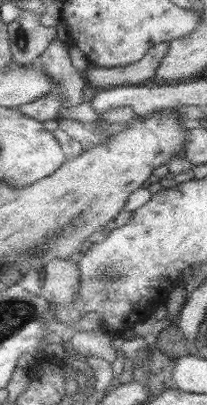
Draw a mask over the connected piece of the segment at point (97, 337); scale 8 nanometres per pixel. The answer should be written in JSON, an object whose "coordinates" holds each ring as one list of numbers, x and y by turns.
{"coordinates":[[102,326,91,332,77,332,68,341,68,344,78,354,83,354,85,357,100,357,106,362,112,363,117,355,117,351,111,347,114,336,115,334,110,333]]}

